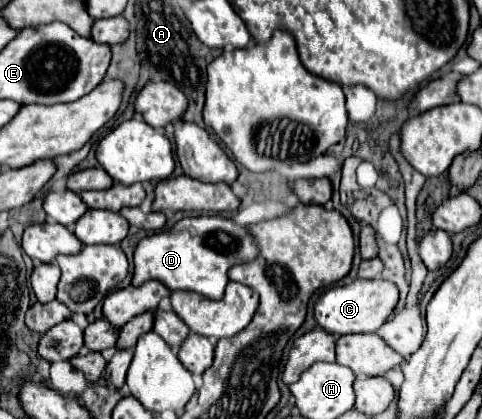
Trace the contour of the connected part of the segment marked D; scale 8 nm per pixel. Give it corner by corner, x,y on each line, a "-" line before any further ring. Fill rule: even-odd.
188,216
176,222
170,230
146,236
134,250
134,286
142,286
146,280
160,280
170,292
190,290
210,300
220,300
228,284
228,268
240,262
248,262
256,256
246,226
240,226
222,216

